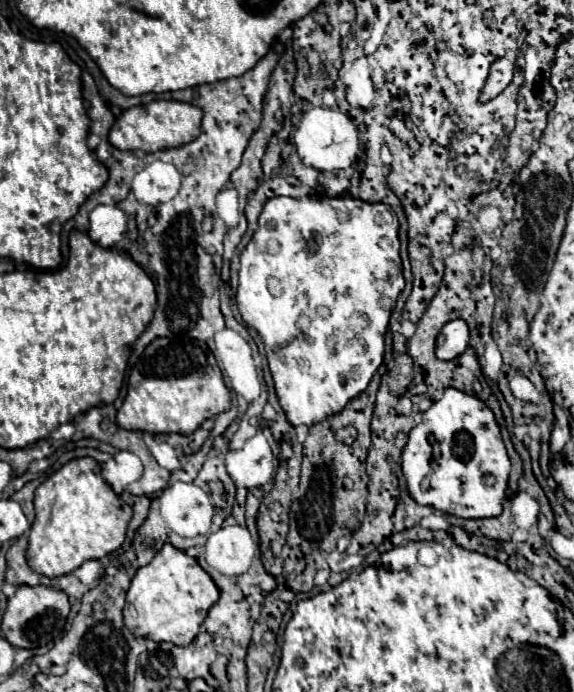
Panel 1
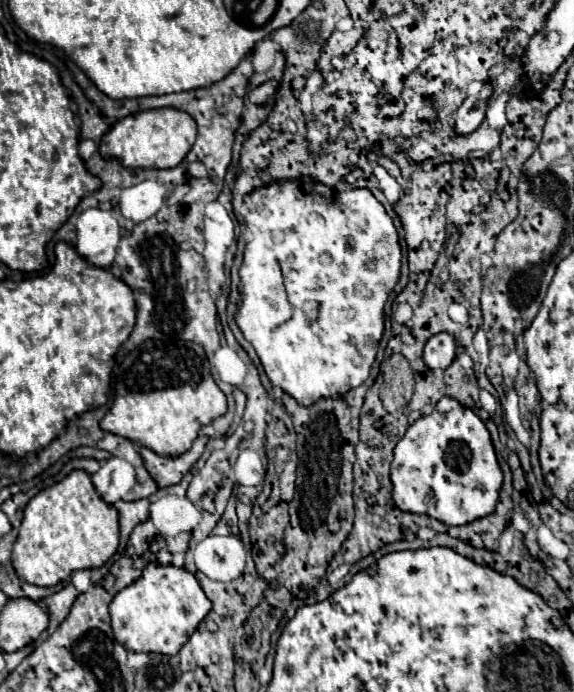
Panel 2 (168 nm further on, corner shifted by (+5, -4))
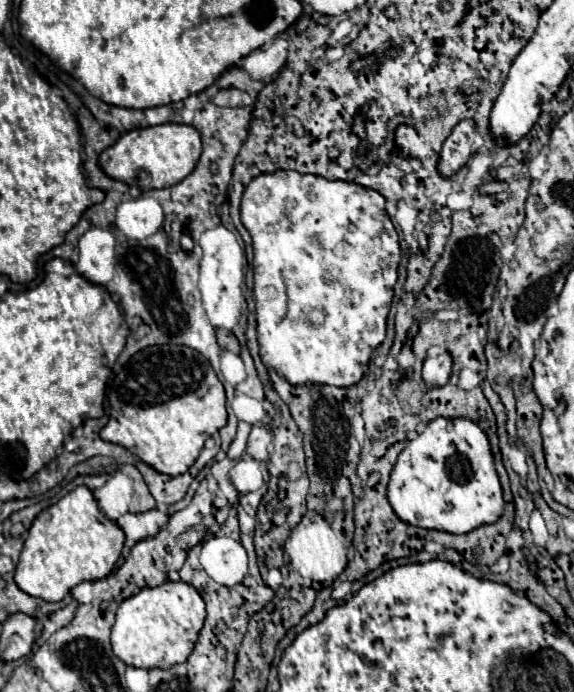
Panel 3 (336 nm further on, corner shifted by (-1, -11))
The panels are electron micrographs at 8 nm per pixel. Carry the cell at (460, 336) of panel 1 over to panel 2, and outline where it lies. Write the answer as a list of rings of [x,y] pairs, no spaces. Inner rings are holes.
[[[438,333],[428,339],[424,347],[424,363],[428,369],[446,369],[456,357],[454,337],[448,333]]]

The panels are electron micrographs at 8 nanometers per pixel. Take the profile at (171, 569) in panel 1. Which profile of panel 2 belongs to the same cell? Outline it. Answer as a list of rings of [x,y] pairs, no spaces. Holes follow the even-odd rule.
[[[148,565],[142,577],[122,589],[110,603],[114,639],[128,651],[176,655],[194,633],[198,623],[208,615],[212,603],[200,589],[196,577],[174,565]]]

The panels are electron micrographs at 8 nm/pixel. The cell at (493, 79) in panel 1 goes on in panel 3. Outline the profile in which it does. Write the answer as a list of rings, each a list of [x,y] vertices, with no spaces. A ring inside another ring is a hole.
[[[474,120],[458,122],[442,146],[438,160],[440,174],[452,176],[458,168],[462,168],[468,162],[468,158],[474,154],[476,142],[478,142],[478,134]]]

